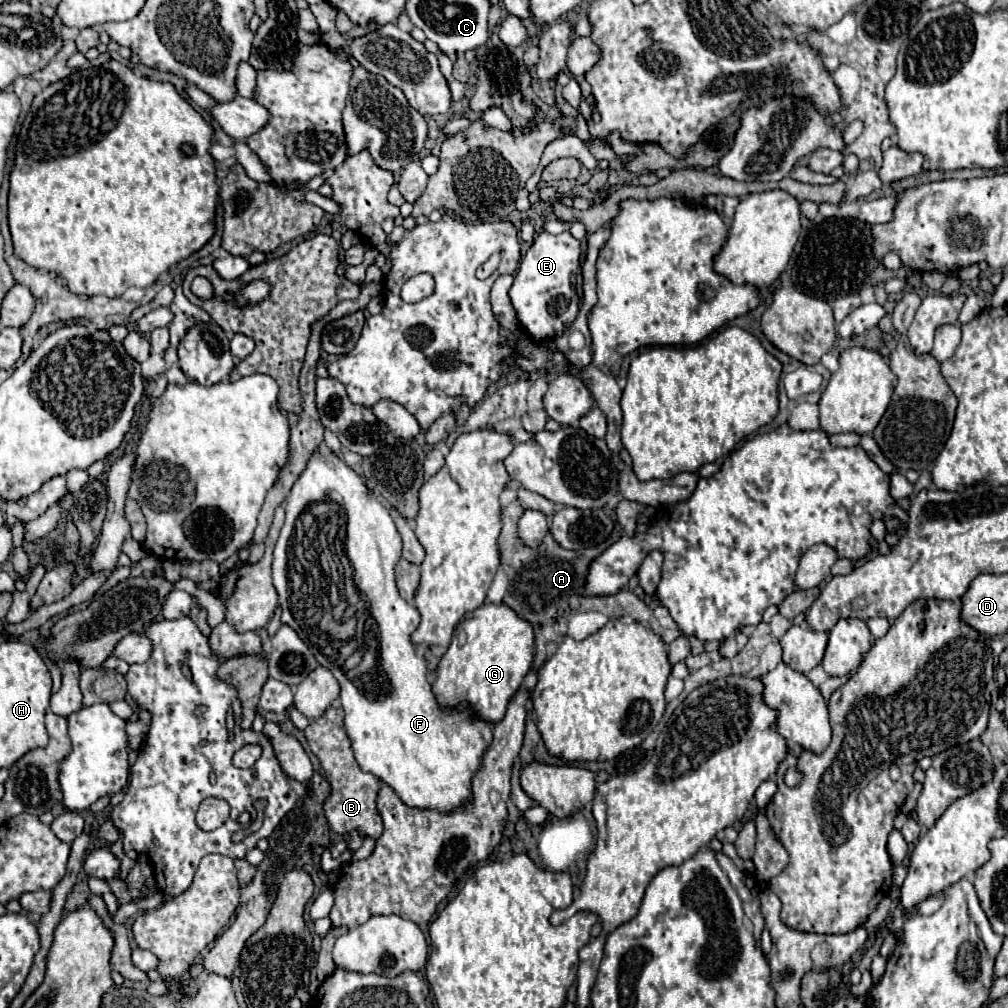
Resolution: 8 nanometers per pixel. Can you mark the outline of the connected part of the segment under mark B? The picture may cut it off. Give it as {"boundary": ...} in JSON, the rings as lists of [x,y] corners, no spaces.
{"boundary":[[[330,706],[320,718],[312,720],[306,726],[304,736],[312,754],[320,760],[324,776],[330,784],[330,794],[324,800],[324,816],[330,824],[330,830],[342,836],[358,830],[362,836],[378,840],[382,836],[382,818],[376,808],[376,796],[380,786],[372,774],[360,770],[354,758],[350,738],[344,730],[344,710],[340,706]]]}

